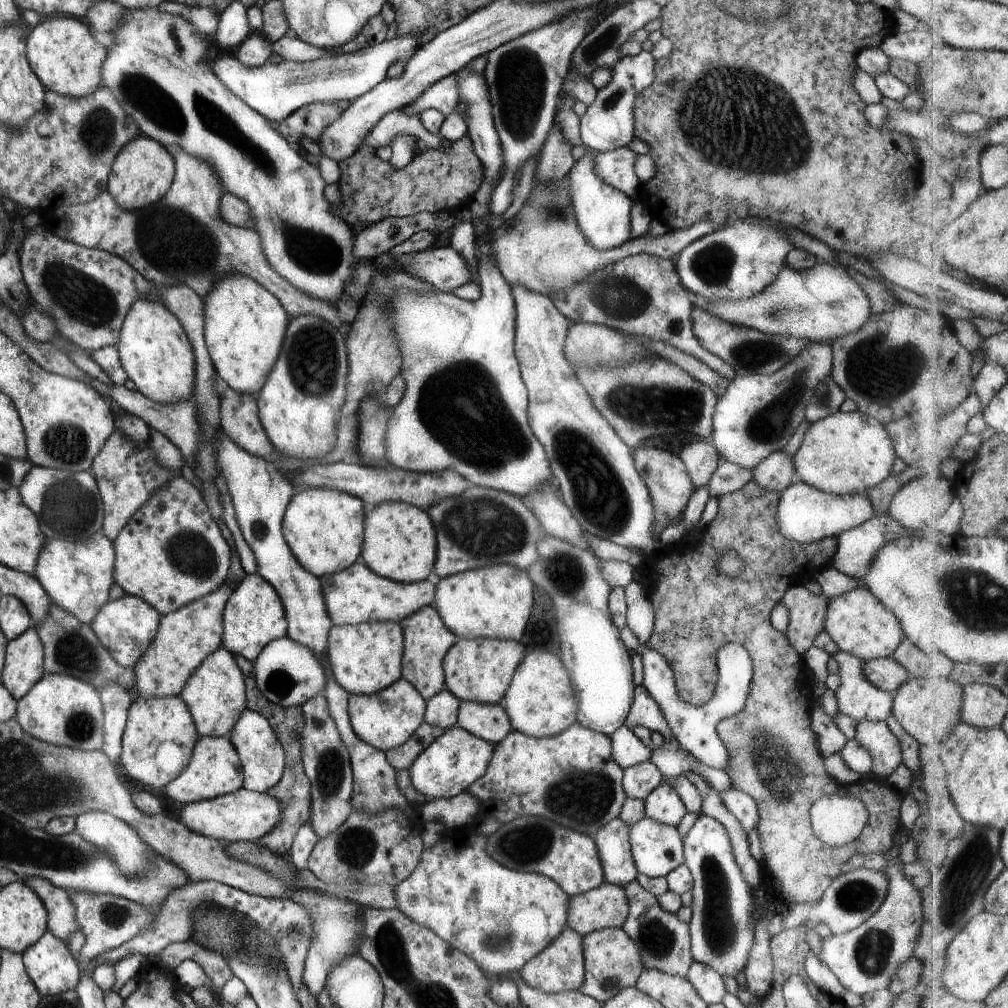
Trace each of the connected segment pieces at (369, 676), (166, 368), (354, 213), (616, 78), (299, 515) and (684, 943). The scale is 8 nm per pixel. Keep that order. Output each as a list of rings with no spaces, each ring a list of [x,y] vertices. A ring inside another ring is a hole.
[[[365,622],[333,626],[328,635],[328,667],[338,684],[350,695],[369,695],[402,679],[404,634],[397,622]]]
[[[134,300],[124,318],[117,342],[120,360],[129,379],[146,398],[158,404],[191,400],[196,374],[194,350],[178,318],[165,306],[151,300]]]
[[[467,134],[454,142],[446,142],[436,150],[423,146],[420,154],[413,156],[412,162],[402,170],[394,170],[390,161],[384,162],[374,148],[364,143],[350,158],[339,162],[338,168],[341,202],[332,205],[332,212],[348,222],[354,236],[386,216],[405,217],[421,211],[434,215],[440,212],[455,213],[468,207],[484,182],[484,166]]]
[[[642,51],[634,56],[622,57],[613,68],[612,80],[608,86],[597,92],[594,102],[580,117],[580,134],[583,145],[593,152],[606,152],[620,147],[626,147],[634,136],[634,102],[638,94],[648,88],[656,74],[654,74],[656,59],[650,52]]]
[[[335,488],[297,489],[282,520],[282,532],[300,566],[315,577],[336,574],[356,562],[364,544],[364,502]]]
[[[638,879],[632,880],[624,887],[630,908],[622,924],[624,932],[630,936],[640,950],[640,958],[645,969],[658,969],[672,975],[686,977],[694,962],[691,951],[691,934],[689,923],[682,922],[676,914],[664,912],[657,898],[642,888]]]

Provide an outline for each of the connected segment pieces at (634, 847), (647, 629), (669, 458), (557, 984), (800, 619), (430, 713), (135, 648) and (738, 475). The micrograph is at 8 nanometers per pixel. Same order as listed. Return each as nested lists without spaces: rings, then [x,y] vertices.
[[[644,817],[631,826],[629,837],[634,864],[640,874],[649,877],[665,877],[673,868],[684,863],[683,836],[680,836],[675,826],[666,826],[652,818]]]
[[[632,581],[625,586],[625,598],[628,606],[627,625],[640,641],[642,647],[653,632],[655,614],[646,587]]]
[[[640,444],[632,452],[636,468],[639,470],[642,480],[647,484],[650,498],[654,503],[655,532],[660,533],[670,522],[674,522],[678,516],[684,515],[686,504],[690,495],[695,491],[692,478],[686,470],[686,464],[680,460],[678,454],[657,447],[647,447]]]
[[[566,926],[540,954],[537,954],[532,960],[524,964],[518,971],[520,978],[522,978],[530,988],[536,988],[536,990],[548,992],[548,994],[579,990],[582,982],[584,982],[586,978],[582,940],[583,936],[581,934],[578,934],[575,930]]]
[[[792,584],[781,600],[790,616],[786,632],[788,640],[794,650],[803,655],[813,645],[816,637],[824,632],[828,598],[823,594],[811,593],[804,584]]]
[[[444,688],[427,700],[424,720],[430,726],[449,729],[457,725],[460,699]]]
[[[127,594],[116,600],[108,600],[90,625],[104,648],[112,654],[112,658],[126,668],[133,668],[134,664],[140,660],[140,656],[152,644],[152,638],[156,636],[160,624],[160,617],[161,614],[148,602]]]
[[[728,462],[718,463],[713,478],[708,481],[709,496],[714,496],[716,500],[719,500],[720,496],[738,490],[754,478],[752,470],[754,468],[742,468],[742,466],[736,466],[736,464]]]

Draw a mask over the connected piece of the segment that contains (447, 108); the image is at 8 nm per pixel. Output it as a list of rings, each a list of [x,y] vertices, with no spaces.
[[[456,74],[448,75],[436,84],[432,84],[420,98],[416,98],[410,106],[404,106],[404,114],[417,115],[424,109],[436,109],[447,118],[455,111],[459,102]]]

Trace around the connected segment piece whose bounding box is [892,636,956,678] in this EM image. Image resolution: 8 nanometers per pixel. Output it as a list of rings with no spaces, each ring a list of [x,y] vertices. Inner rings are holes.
[[[907,636],[896,646],[892,658],[918,678],[948,678],[956,668],[955,660],[947,654],[924,652]]]

